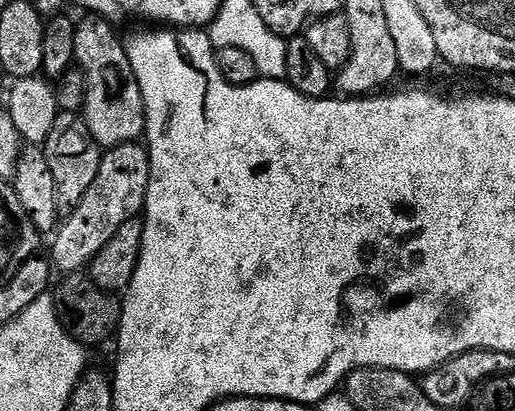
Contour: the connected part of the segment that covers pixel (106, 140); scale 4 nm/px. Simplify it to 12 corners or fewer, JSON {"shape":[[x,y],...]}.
{"shape":[[108,21],[81,22],[83,126],[97,147],[145,134],[144,95]]}

